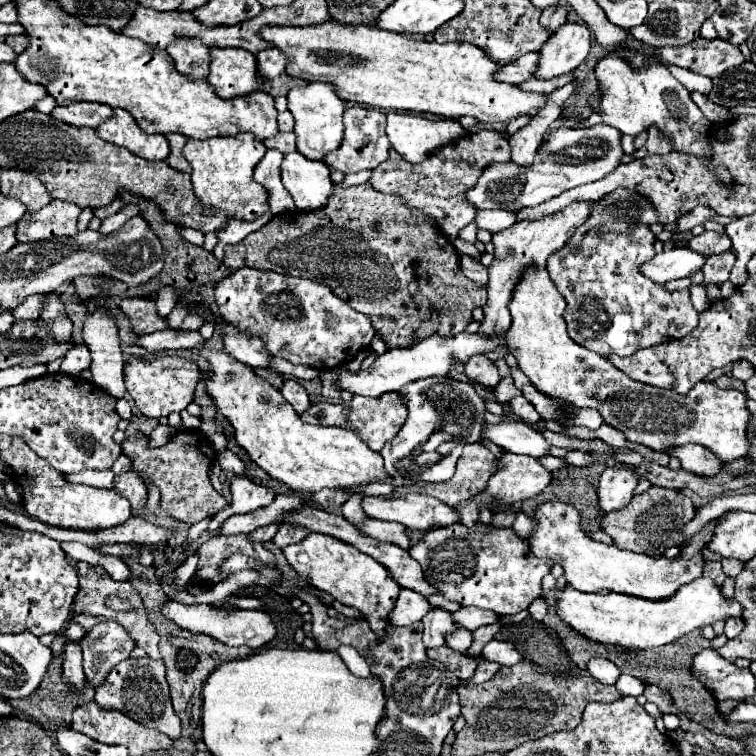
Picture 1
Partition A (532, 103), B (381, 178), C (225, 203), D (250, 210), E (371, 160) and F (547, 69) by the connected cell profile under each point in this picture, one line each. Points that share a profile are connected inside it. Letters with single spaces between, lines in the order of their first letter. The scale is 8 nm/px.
A
B
C D
E
F

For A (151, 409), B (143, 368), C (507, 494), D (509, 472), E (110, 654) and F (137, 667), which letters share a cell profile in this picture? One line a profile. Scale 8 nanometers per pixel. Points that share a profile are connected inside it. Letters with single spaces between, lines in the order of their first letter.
A B
C D
E
F

